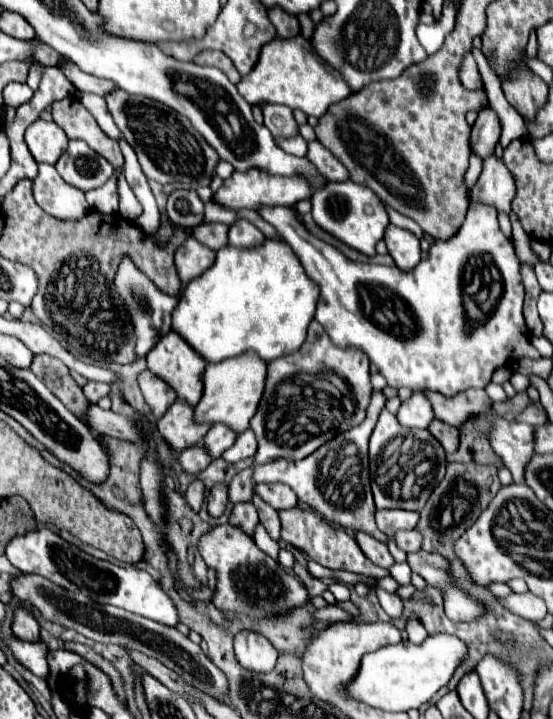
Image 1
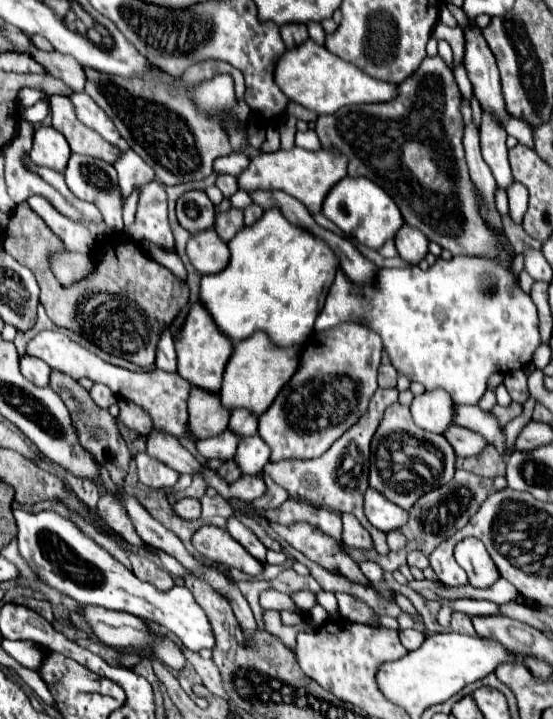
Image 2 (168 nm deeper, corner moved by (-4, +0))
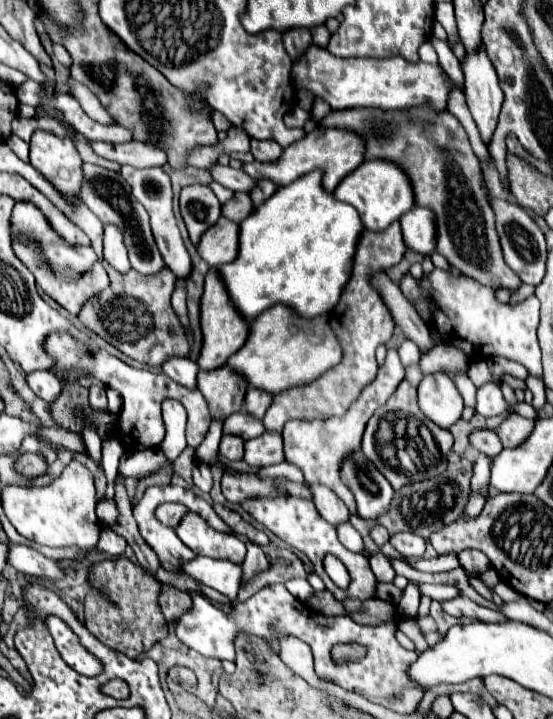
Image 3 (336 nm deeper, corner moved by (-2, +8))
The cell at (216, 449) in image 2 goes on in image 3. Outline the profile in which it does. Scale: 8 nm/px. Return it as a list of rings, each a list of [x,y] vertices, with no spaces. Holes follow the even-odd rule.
[[[232,413],[230,417],[224,419],[224,435],[238,435],[242,439],[252,439],[256,435],[264,433],[264,425],[262,421],[254,419],[248,413]]]

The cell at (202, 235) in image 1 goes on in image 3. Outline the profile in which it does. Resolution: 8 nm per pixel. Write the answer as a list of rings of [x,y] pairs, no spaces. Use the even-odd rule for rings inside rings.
[[[234,193],[234,197],[222,205],[222,217],[234,223],[240,223],[242,219],[246,219],[250,211],[252,211],[252,203],[248,199],[248,193]]]

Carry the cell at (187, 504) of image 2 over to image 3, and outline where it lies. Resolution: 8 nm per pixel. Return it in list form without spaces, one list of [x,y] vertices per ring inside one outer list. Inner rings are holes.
[[[166,505],[166,507],[156,509],[156,517],[164,525],[170,525],[170,527],[176,527],[186,513],[188,513],[188,507],[182,507],[182,505]]]

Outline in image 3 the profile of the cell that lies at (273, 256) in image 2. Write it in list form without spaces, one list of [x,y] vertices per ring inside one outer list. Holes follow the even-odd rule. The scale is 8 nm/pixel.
[[[308,173],[286,187],[278,187],[270,199],[266,199],[240,223],[238,257],[220,267],[220,279],[232,305],[248,323],[260,311],[278,303],[290,307],[294,315],[304,319],[328,315],[340,297],[340,287],[344,287],[348,281],[348,271],[352,271],[352,259],[356,251],[354,247],[362,231],[364,227],[358,219],[358,211],[354,211],[352,205],[336,201],[332,193],[322,191],[320,173]]]

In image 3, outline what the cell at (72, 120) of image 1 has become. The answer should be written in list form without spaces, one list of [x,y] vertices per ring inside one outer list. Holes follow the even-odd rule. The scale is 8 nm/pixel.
[[[58,119],[70,133],[72,133],[72,139],[74,139],[74,145],[76,145],[76,149],[78,149],[78,153],[80,153],[80,157],[82,157],[82,161],[88,161],[88,163],[96,163],[96,165],[104,165],[104,167],[110,167],[110,169],[120,169],[120,165],[116,165],[116,163],[112,163],[112,161],[106,161],[106,159],[102,159],[100,155],[96,155],[94,153],[94,149],[92,149],[92,145],[90,145],[90,141],[88,141],[88,137],[84,137],[82,133],[78,133],[70,123],[66,123],[64,119]]]

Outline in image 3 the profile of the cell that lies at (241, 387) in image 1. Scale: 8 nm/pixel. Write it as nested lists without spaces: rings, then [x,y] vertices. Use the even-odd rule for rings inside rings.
[[[270,307],[262,311],[252,323],[246,343],[228,359],[234,373],[242,375],[248,385],[262,389],[268,395],[276,395],[292,385],[308,383],[316,375],[328,371],[340,363],[340,345],[328,327],[328,317],[316,319],[292,319],[286,307]]]

